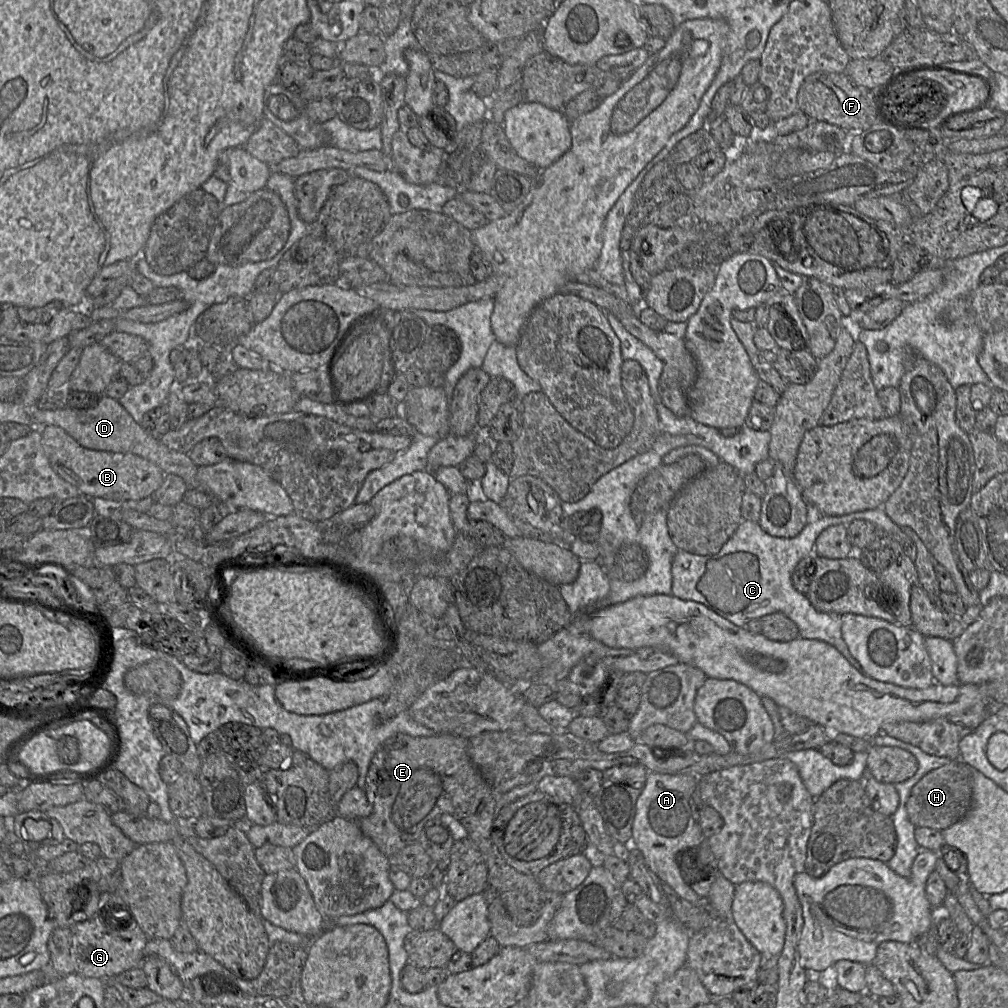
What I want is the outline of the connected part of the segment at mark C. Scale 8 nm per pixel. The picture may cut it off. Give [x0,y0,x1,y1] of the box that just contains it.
[672,505,907,670]

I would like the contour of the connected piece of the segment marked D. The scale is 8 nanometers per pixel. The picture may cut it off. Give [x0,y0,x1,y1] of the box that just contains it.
[28,394,200,489]

